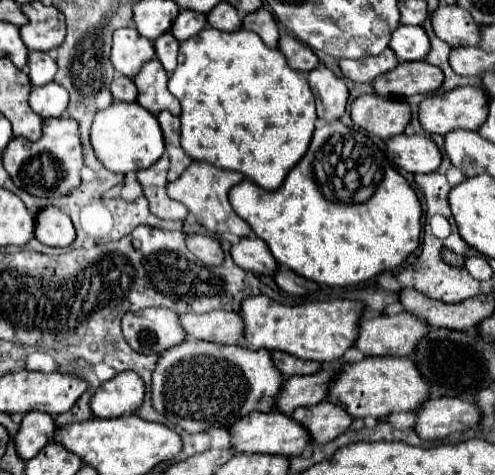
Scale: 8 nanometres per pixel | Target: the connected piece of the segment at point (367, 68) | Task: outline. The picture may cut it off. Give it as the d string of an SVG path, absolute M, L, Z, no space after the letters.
M387 48L379 56L367 56L361 60L339 60L343 76L353 82L373 82L375 76L393 70L397 64L399 60L391 48Z

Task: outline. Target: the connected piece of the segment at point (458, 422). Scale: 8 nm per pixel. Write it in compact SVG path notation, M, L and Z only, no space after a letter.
M431 398L419 408L415 430L425 440L443 440L453 432L465 432L479 422L479 406L461 398Z

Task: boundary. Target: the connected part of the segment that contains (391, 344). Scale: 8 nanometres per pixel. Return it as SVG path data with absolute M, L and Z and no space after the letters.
M407 312L365 318L361 320L355 346L367 356L409 356L411 350L415 350L415 342L419 342L427 330L431 330L431 326Z

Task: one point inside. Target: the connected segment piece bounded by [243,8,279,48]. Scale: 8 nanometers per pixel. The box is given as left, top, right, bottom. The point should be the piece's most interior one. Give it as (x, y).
(261, 22)

